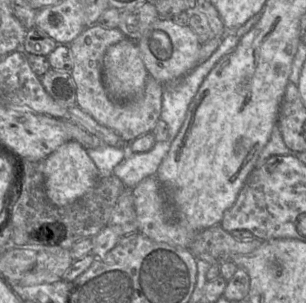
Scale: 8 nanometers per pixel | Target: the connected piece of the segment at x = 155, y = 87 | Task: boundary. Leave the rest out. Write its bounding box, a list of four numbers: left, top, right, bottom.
[70,25,164,143]

